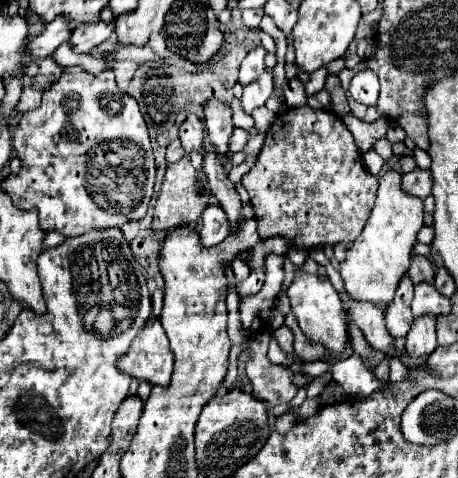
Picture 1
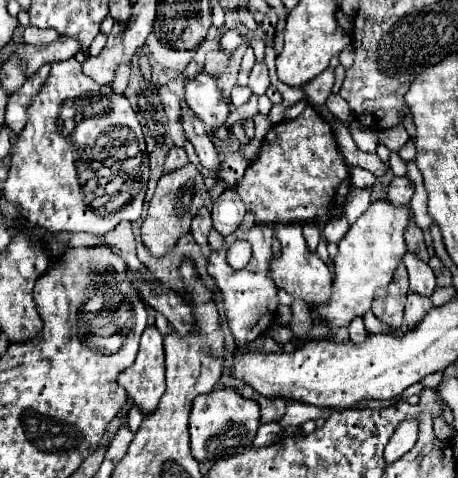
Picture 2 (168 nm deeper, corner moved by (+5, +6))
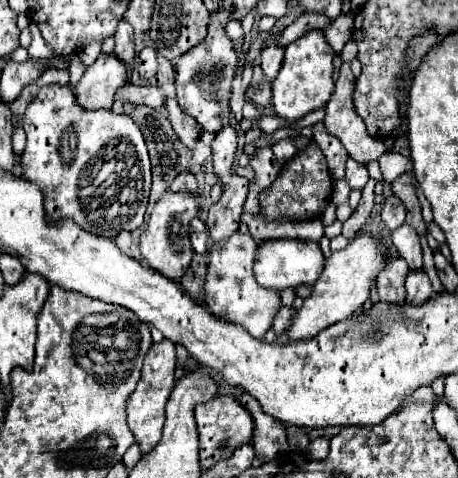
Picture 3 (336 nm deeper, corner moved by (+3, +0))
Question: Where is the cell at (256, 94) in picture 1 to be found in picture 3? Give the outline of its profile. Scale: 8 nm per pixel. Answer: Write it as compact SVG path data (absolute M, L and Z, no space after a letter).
M268 44L264 50L262 50L262 58L260 58L260 66L262 70L266 72L266 76L270 80L276 78L280 66L282 66L282 60L284 60L284 48L278 46L278 44Z

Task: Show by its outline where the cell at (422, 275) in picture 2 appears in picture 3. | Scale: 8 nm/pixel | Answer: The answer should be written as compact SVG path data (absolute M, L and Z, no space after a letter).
M402 224L392 232L392 244L400 252L400 256L408 262L410 268L422 268L422 250L418 242L418 234L412 226Z

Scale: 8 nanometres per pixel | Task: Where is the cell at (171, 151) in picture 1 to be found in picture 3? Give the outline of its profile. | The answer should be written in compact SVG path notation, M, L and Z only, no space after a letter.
M182 172L176 176L176 180L170 186L172 192L188 192L188 194L196 194L198 192L198 182L194 178L194 174L190 172Z

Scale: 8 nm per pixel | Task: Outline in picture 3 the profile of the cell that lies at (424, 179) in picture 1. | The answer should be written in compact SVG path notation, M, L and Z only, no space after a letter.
M398 196L388 198L382 208L382 222L386 224L386 228L396 230L398 226L404 224L404 218L406 218L406 210L404 210L404 204L400 202L400 198Z

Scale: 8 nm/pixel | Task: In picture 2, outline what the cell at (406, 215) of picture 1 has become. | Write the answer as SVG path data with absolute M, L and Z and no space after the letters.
M388 198L374 200L368 210L356 220L356 224L338 242L338 254L334 258L334 284L328 306L320 310L320 320L330 324L332 332L340 326L348 326L356 316L364 316L372 308L378 288L388 288L396 266L406 254L404 230L410 220L408 206L396 206Z

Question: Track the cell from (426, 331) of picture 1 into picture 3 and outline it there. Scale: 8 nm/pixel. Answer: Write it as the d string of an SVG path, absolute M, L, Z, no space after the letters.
M422 268L418 270L408 270L406 276L406 292L408 292L408 302L410 304L424 304L432 296L432 286Z

